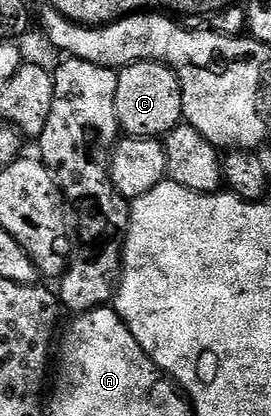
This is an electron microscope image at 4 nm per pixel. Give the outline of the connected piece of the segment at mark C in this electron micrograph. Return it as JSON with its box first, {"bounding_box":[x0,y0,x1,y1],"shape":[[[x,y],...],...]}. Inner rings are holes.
{"bounding_box":[115,62,185,139],"shape":[[[133,62],[122,66],[117,75],[115,112],[128,137],[164,139],[176,126],[182,125],[185,116],[177,74],[161,62]]]}

